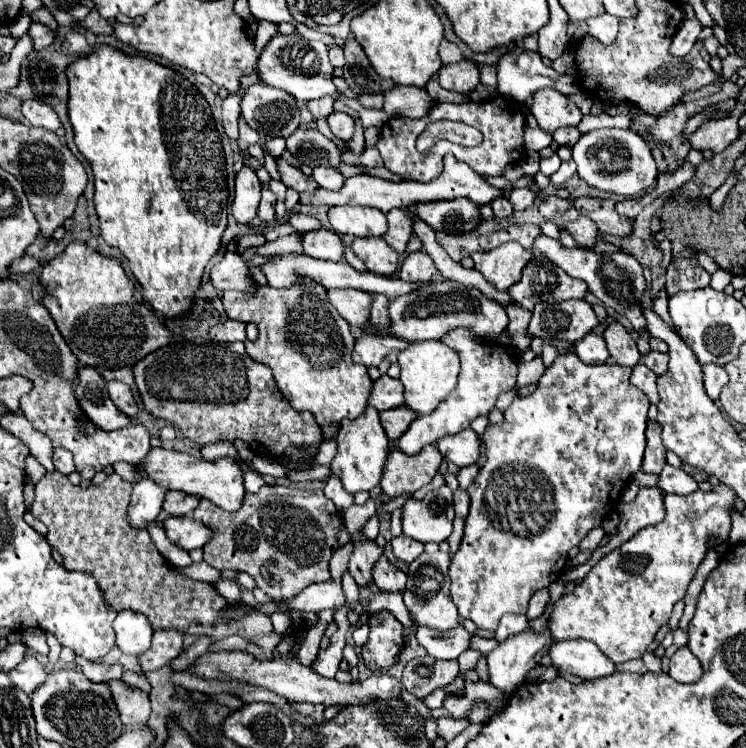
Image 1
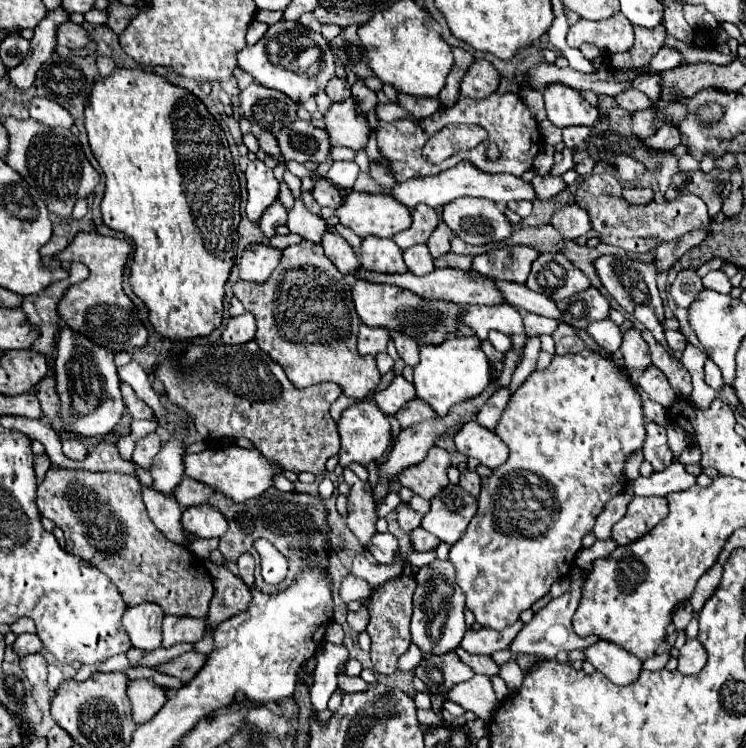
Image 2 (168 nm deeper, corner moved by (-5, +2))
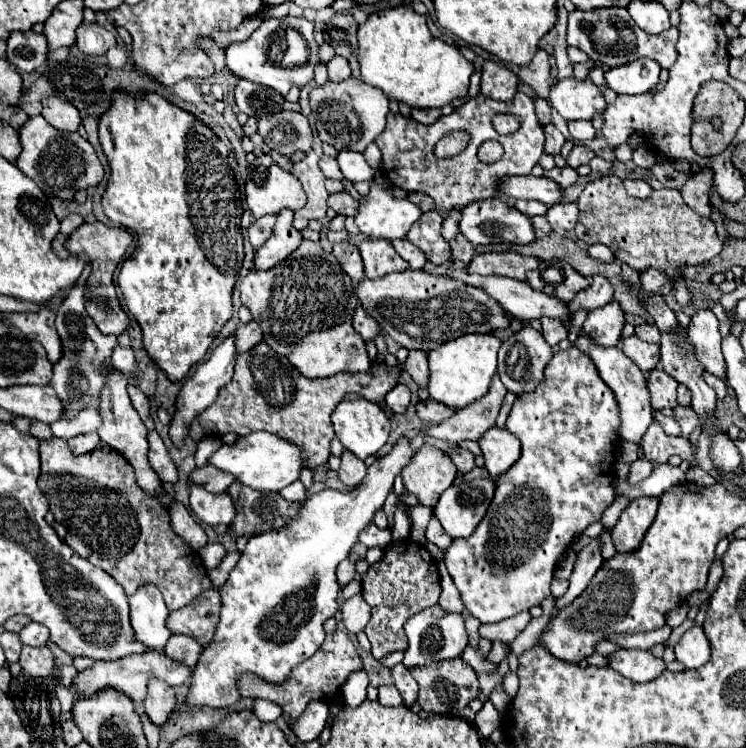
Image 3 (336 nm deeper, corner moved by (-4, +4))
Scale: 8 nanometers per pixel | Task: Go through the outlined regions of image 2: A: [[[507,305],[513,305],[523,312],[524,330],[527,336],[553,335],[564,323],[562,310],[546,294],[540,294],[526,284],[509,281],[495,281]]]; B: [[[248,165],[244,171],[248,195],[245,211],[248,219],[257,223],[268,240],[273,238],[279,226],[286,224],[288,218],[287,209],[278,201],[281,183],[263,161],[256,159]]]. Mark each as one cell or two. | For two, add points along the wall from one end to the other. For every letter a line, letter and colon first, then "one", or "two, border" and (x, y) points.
A: two, border (523, 314), (526, 312), (539, 313), (559, 323)
B: two, border (277, 201), (260, 216), (257, 223)

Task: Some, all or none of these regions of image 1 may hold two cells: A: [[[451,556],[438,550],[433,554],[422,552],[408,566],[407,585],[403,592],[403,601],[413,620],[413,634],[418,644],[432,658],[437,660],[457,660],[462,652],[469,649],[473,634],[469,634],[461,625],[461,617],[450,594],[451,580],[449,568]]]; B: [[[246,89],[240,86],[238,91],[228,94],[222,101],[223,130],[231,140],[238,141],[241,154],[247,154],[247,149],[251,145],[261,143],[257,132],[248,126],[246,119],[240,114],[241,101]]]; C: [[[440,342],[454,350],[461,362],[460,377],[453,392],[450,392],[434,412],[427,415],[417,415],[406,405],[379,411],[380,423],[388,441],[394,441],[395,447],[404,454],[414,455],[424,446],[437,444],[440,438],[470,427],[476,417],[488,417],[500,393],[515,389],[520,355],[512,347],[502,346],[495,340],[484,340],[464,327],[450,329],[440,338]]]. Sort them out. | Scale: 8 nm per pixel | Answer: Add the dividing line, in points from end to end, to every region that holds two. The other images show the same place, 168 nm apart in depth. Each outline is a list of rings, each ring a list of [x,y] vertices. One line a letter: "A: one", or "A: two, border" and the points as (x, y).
A: two, border (413, 621), (435, 627), (439, 630), (460, 625)
B: two, border (239, 113), (236, 119), (238, 140)
C: two, border (417, 415), (398, 439), (394, 441)

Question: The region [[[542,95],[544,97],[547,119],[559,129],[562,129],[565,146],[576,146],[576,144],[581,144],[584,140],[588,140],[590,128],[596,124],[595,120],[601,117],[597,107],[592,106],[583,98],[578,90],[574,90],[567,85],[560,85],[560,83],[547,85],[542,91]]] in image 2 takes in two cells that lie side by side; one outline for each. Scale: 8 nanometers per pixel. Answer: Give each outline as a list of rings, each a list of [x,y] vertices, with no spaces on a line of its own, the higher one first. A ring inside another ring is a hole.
[[[552,83],[546,86],[542,95],[547,119],[559,129],[571,126],[591,128],[596,124],[595,120],[601,117],[598,108],[570,86]]]
[[[571,126],[562,128],[563,142],[565,146],[572,147],[581,144],[584,140],[588,140],[590,127],[587,126]]]

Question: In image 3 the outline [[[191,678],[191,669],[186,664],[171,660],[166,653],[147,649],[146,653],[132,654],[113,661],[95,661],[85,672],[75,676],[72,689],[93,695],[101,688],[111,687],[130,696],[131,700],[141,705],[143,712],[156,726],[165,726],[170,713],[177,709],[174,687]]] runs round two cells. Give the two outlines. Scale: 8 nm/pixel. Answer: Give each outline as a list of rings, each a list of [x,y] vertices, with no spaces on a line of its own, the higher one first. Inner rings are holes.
[[[147,649],[146,653],[132,654],[122,659],[113,661],[95,661],[85,672],[79,672],[75,676],[72,689],[82,691],[85,695],[93,695],[101,688],[111,687],[123,692],[123,695],[130,696],[135,703],[142,705],[147,695],[147,683],[151,679],[159,678],[168,683],[169,686],[177,687],[183,684],[187,678],[191,678],[191,669],[186,664],[171,660],[166,653]]]
[[[159,678],[151,679],[141,707],[154,725],[165,726],[170,713],[177,709],[174,687]]]

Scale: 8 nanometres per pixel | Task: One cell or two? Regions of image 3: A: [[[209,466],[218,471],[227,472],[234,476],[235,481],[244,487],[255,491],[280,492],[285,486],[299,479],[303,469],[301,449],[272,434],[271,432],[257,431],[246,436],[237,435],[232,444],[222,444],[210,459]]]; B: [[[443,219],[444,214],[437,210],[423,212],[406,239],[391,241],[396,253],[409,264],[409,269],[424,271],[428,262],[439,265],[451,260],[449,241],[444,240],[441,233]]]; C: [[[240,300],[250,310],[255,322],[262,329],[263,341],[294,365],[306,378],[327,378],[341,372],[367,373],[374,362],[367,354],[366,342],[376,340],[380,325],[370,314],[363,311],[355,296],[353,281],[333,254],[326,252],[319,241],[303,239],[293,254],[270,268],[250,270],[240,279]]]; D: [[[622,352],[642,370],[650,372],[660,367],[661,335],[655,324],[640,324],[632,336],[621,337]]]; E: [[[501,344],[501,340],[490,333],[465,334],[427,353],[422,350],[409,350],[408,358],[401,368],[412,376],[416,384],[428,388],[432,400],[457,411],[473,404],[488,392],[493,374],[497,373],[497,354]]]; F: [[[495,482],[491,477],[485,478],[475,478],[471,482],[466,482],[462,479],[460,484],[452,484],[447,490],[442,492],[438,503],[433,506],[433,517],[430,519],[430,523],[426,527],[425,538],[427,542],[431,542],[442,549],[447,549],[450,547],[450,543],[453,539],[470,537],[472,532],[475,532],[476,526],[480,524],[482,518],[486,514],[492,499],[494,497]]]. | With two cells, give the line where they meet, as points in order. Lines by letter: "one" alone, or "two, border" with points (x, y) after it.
A: one
B: two, border (406, 239), (409, 239), (429, 261)
C: two, border (359, 305), (353, 311), (350, 322), (353, 329), (365, 343)
D: two, border (634, 333), (640, 339), (659, 344)
E: two, border (427, 353), (428, 370), (427, 386)
F: two, border (433, 516), (442, 528), (452, 539)

